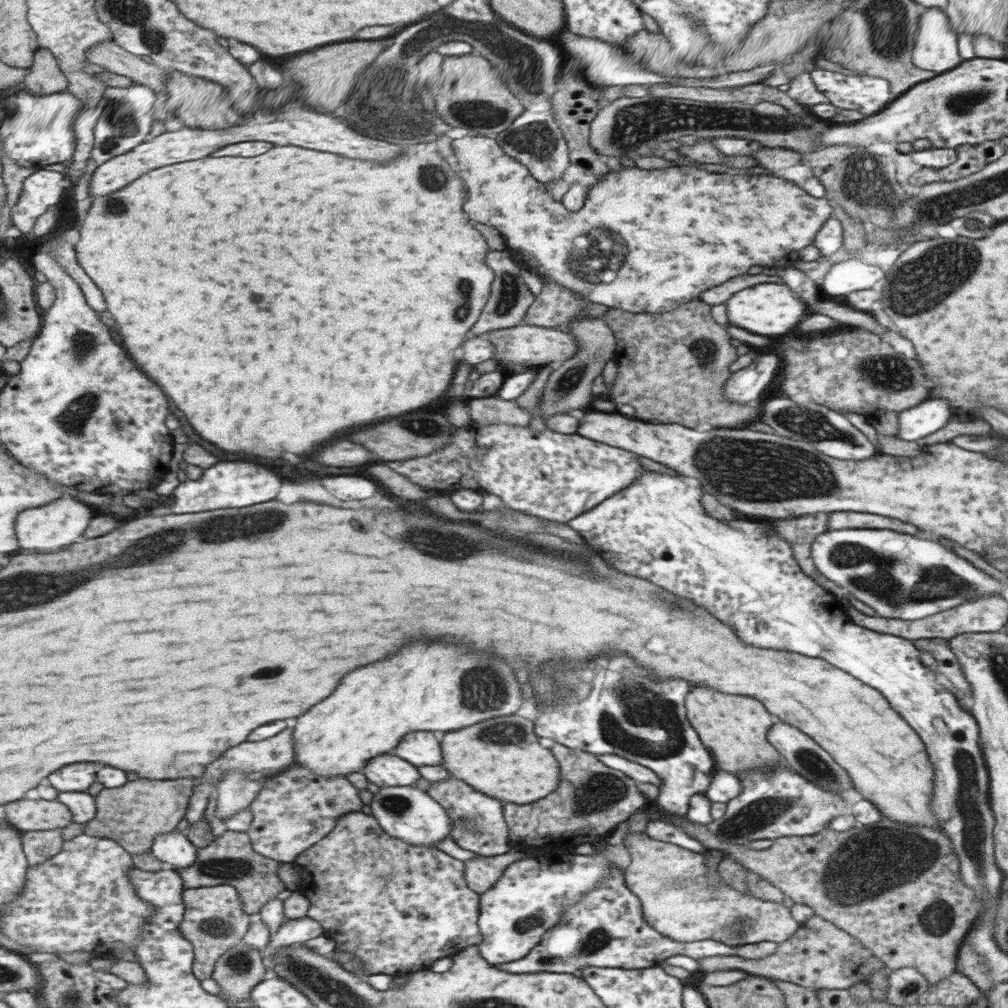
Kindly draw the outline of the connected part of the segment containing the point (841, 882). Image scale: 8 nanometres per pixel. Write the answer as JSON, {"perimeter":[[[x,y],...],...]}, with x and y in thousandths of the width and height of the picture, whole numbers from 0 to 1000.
{"perimeter":[[[647,797],[647,803],[645,806],[651,809],[653,813],[665,815],[669,819],[674,819],[676,823],[682,825],[685,829],[691,831],[693,835],[699,839],[700,843],[714,843],[718,846],[719,850],[725,850],[726,852],[731,853],[734,857],[740,860],[742,864],[746,864],[751,868],[754,868],[756,872],[760,872],[760,874],[769,880],[774,881],[774,883],[779,886],[779,889],[784,890],[789,896],[803,899],[809,905],[810,909],[814,910],[818,914],[823,914],[826,918],[830,918],[833,922],[837,922],[843,929],[851,930],[851,933],[855,933],[855,937],[858,937],[859,940],[863,940],[863,942],[867,944],[867,948],[871,948],[882,962],[891,962],[898,958],[907,958],[910,963],[914,964],[919,969],[919,972],[922,973],[922,980],[926,980],[926,978],[930,978],[934,972],[941,970],[944,964],[949,961],[948,942],[952,940],[952,937],[954,937],[954,933],[956,933],[958,925],[962,923],[964,915],[969,913],[971,903],[973,903],[973,897],[971,896],[971,891],[967,888],[967,885],[964,882],[958,881],[956,879],[956,875],[952,873],[953,853],[947,846],[945,835],[941,832],[941,829],[938,829],[935,825],[935,823],[931,824],[926,821],[921,821],[920,819],[909,819],[908,817],[895,817],[888,813],[887,817],[885,817],[883,813],[875,811],[875,813],[871,815],[851,818],[850,820],[837,825],[831,825],[822,820],[811,825],[811,827],[807,827],[806,829],[776,829],[774,831],[768,831],[764,841],[755,844],[748,842],[744,846],[738,838],[716,835],[714,831],[710,831],[710,829],[708,829],[708,826],[705,823],[702,823],[700,818],[687,815],[680,810],[667,810],[658,807],[652,802],[650,797]]]}

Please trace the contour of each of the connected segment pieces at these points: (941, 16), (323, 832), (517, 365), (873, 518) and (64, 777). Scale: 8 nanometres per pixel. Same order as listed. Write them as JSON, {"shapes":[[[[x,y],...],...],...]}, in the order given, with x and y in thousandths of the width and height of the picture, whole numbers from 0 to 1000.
{"shapes":[[[[920,8],[912,16],[905,63],[913,68],[936,73],[955,61],[950,56],[950,34],[942,28],[941,16],[933,8]]],[[[296,757],[290,759],[284,766],[265,773],[264,778],[256,789],[256,793],[249,800],[250,806],[252,806],[252,815],[246,823],[246,827],[250,831],[252,841],[263,851],[268,850],[280,856],[292,857],[299,847],[321,833],[343,808],[347,809],[347,806],[355,806],[359,802],[355,784],[347,778],[347,774],[343,770],[333,770],[333,772],[315,770],[308,762],[302,762]]],[[[518,323],[507,324],[504,326],[485,328],[481,335],[490,342],[492,353],[498,365],[506,369],[520,369],[522,365],[532,365],[536,361],[554,362],[556,359],[563,357],[572,351],[572,339],[565,331],[554,329],[550,325],[538,325],[538,323]]],[[[823,508],[821,509],[822,526],[831,524],[883,524],[897,530],[913,530],[913,526],[905,520],[899,520],[895,516],[879,514],[879,512],[868,511],[860,508]]],[[[81,756],[62,762],[62,766],[54,766],[50,770],[52,778],[62,786],[85,786],[97,772],[97,766],[103,762],[99,756]]]]}

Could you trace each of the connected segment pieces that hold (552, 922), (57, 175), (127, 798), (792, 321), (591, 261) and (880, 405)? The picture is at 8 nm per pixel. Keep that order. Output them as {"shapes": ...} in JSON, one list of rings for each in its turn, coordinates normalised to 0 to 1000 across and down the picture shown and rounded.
{"shapes":[[[[601,842],[591,843],[590,848],[568,848],[558,845],[552,848],[543,848],[536,851],[523,851],[510,854],[505,858],[497,872],[490,877],[490,881],[482,883],[477,889],[477,925],[479,932],[472,938],[477,942],[479,951],[486,958],[493,958],[501,954],[516,952],[525,946],[537,935],[543,924],[553,919],[561,901],[576,893],[605,868],[606,855],[609,855]]],[[[53,167],[40,168],[28,176],[20,200],[15,204],[13,220],[20,229],[32,232],[41,214],[60,202],[65,194],[67,174]]],[[[194,773],[149,774],[127,776],[121,782],[103,782],[97,790],[99,808],[85,817],[83,825],[102,832],[118,833],[135,849],[151,843],[157,828],[175,824],[185,813],[196,776]]],[[[762,280],[762,282],[752,282],[748,286],[730,290],[720,300],[720,312],[726,323],[732,323],[756,333],[774,333],[784,329],[794,319],[794,315],[800,312],[800,304],[788,294],[788,290],[782,288],[782,284]]],[[[480,134],[460,135],[450,138],[447,143],[450,150],[448,160],[456,166],[456,175],[462,179],[462,187],[466,187],[466,202],[462,202],[462,210],[466,210],[466,218],[474,218],[478,222],[490,224],[500,234],[503,248],[507,250],[510,258],[524,268],[533,272],[542,281],[551,281],[565,288],[573,290],[577,297],[587,301],[601,303],[605,307],[617,307],[628,311],[655,312],[665,310],[676,302],[688,299],[698,288],[708,286],[728,274],[740,272],[746,264],[766,264],[766,262],[780,262],[780,256],[788,250],[788,256],[792,256],[792,250],[800,244],[804,244],[810,232],[816,222],[825,214],[825,204],[819,195],[810,196],[804,194],[800,188],[794,187],[787,180],[767,175],[750,175],[750,179],[736,179],[738,175],[722,175],[722,173],[690,173],[692,165],[677,165],[677,167],[658,168],[635,168],[634,166],[618,166],[611,170],[605,169],[601,174],[593,176],[592,181],[584,185],[578,205],[573,210],[565,210],[564,207],[549,197],[543,189],[541,183],[528,174],[525,167],[513,160],[497,147],[494,139]]],[[[843,329],[802,337],[796,347],[776,347],[775,391],[786,394],[800,390],[808,400],[832,410],[895,409],[901,403],[923,397],[923,375],[911,357],[899,357],[883,341],[864,329]]]]}

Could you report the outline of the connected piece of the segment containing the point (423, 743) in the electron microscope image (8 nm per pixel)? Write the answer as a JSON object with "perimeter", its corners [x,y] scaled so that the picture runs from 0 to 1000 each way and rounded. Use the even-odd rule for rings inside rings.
{"perimeter":[[[411,725],[406,726],[398,737],[388,746],[398,751],[417,764],[419,760],[437,760],[437,730],[438,726]]]}

